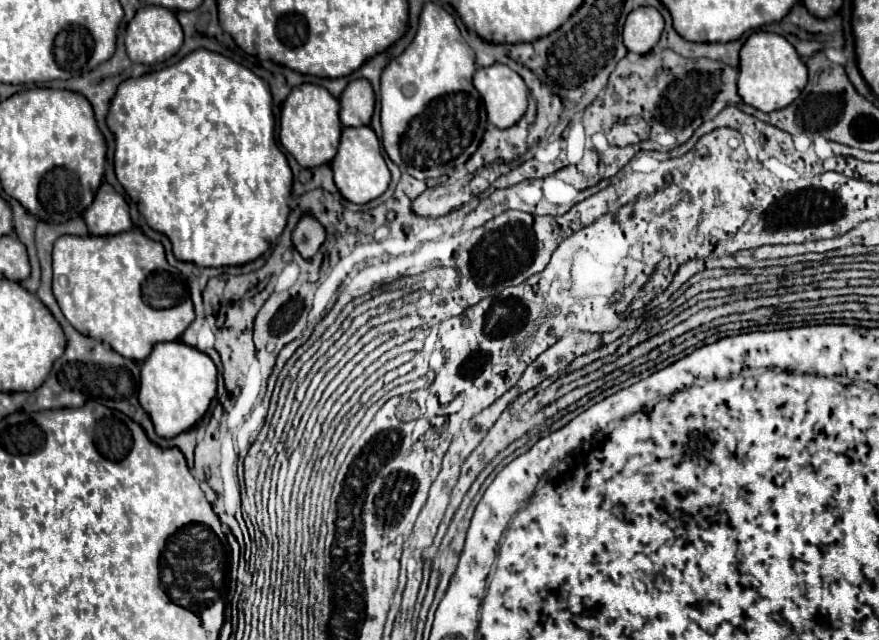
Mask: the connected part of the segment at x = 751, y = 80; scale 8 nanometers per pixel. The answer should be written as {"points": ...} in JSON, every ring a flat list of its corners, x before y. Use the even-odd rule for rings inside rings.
{"points":[[756,31,748,37,748,41,740,51,740,77,738,77,738,95,742,97,744,103,764,113,772,113,788,107,794,99,798,99,806,83,808,83,808,69,802,63,796,49,782,35]]}

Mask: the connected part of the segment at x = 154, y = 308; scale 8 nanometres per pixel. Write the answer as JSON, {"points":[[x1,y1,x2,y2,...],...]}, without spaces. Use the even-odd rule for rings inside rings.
{"points":[[140,229,118,233,116,237,74,237,64,235,54,243,54,297,64,317,84,335,108,343,116,353,132,361,144,361,152,347,162,341,178,341,194,321,194,305,188,285,176,267,170,267,164,245,146,237]]}

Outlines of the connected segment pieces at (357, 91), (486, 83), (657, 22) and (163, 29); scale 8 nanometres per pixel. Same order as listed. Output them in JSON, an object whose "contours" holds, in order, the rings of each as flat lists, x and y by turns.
{"contours":[[[366,79,350,81,340,95,340,121,344,127,370,125,374,113,374,91]],[[494,63,474,73,474,87,484,99,488,121,498,129,518,123,528,107,528,87,508,65]],[[638,7,628,15,624,25,624,45,632,53,648,53,658,43,664,29,664,17,654,7]],[[146,5,128,23,124,41,126,41,126,53,134,63,154,65,154,63,162,63,162,61,170,59,174,53,178,53,178,49,182,47,184,35,182,35,182,27,180,27,174,11,156,7,156,5]]]}

